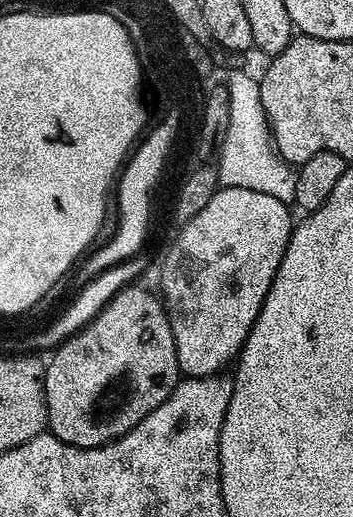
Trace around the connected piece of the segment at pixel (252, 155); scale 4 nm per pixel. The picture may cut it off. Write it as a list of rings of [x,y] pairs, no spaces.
[[[233,70],[227,76],[225,87],[229,94],[229,126],[220,141],[217,156],[219,164],[217,163],[216,175],[219,177],[220,185],[226,188],[256,190],[257,193],[269,194],[283,203],[292,203],[295,199],[296,171],[292,165],[279,159],[274,150],[270,124],[261,103],[259,80],[243,70]]]

